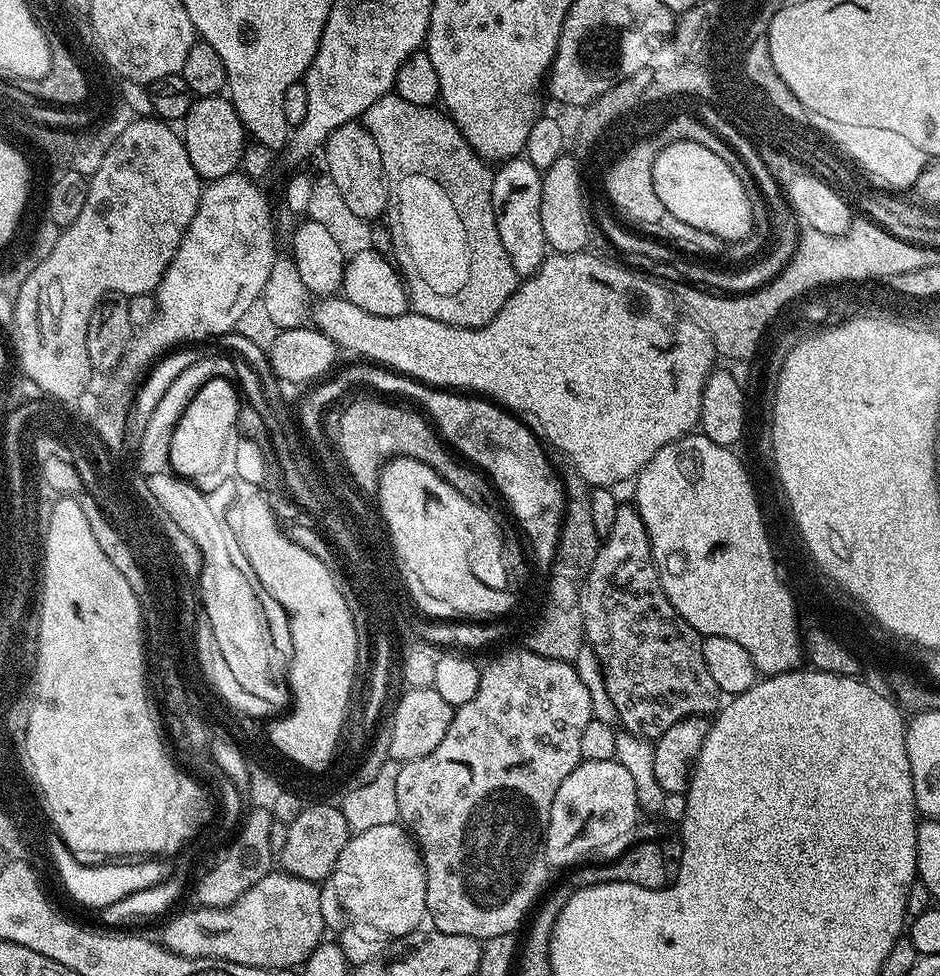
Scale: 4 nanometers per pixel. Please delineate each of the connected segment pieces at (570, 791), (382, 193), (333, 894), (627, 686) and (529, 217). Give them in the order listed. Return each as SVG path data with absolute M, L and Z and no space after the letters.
M581 760L573 772L566 774L566 782L558 786L558 794L554 794L554 806L550 806L548 831L544 833L544 857L553 869L564 868L567 864L576 866L583 856L620 840L636 824L636 816L640 812L638 798L635 797L634 783L629 771L615 760L606 762L590 762Z
M353 122L338 126L328 135L322 149L323 166L341 191L342 199L354 210L360 221L375 222L384 211L390 208L390 193L384 174L382 154L378 154L378 142L370 138L363 123Z
M398 822L355 833L343 847L334 870L320 889L324 924L331 931L361 928L376 940L400 939L417 931L427 915L423 857L411 833Z
M621 503L618 514L614 514L614 526L610 526L607 536L603 537L588 575L580 586L580 609L586 644L601 664L606 694L614 702L617 721L623 731L654 742L666 734L674 722L682 722L682 718L691 716L708 716L721 707L720 687L706 667L706 658L702 658L703 639L694 626L674 610L670 598L666 598L660 571L652 557L648 531L631 503Z
M523 158L503 161L495 169L492 177L490 198L498 238L502 238L502 246L514 266L517 277L520 278L527 278L533 272L540 271L540 264L544 260L548 248L542 230L543 181L542 173L530 161Z

